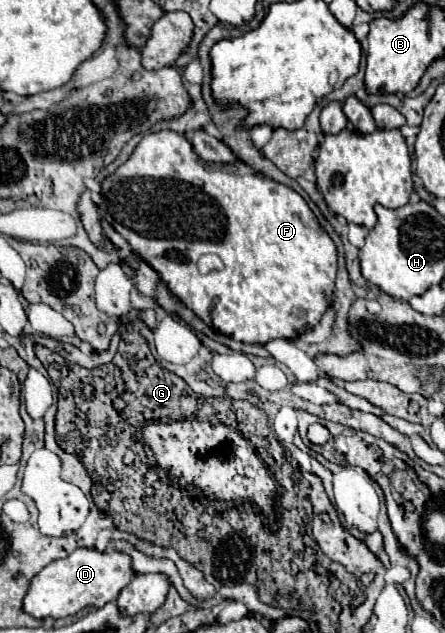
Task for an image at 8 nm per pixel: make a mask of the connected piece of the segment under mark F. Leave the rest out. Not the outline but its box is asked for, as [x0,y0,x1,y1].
[99,131,337,343]

